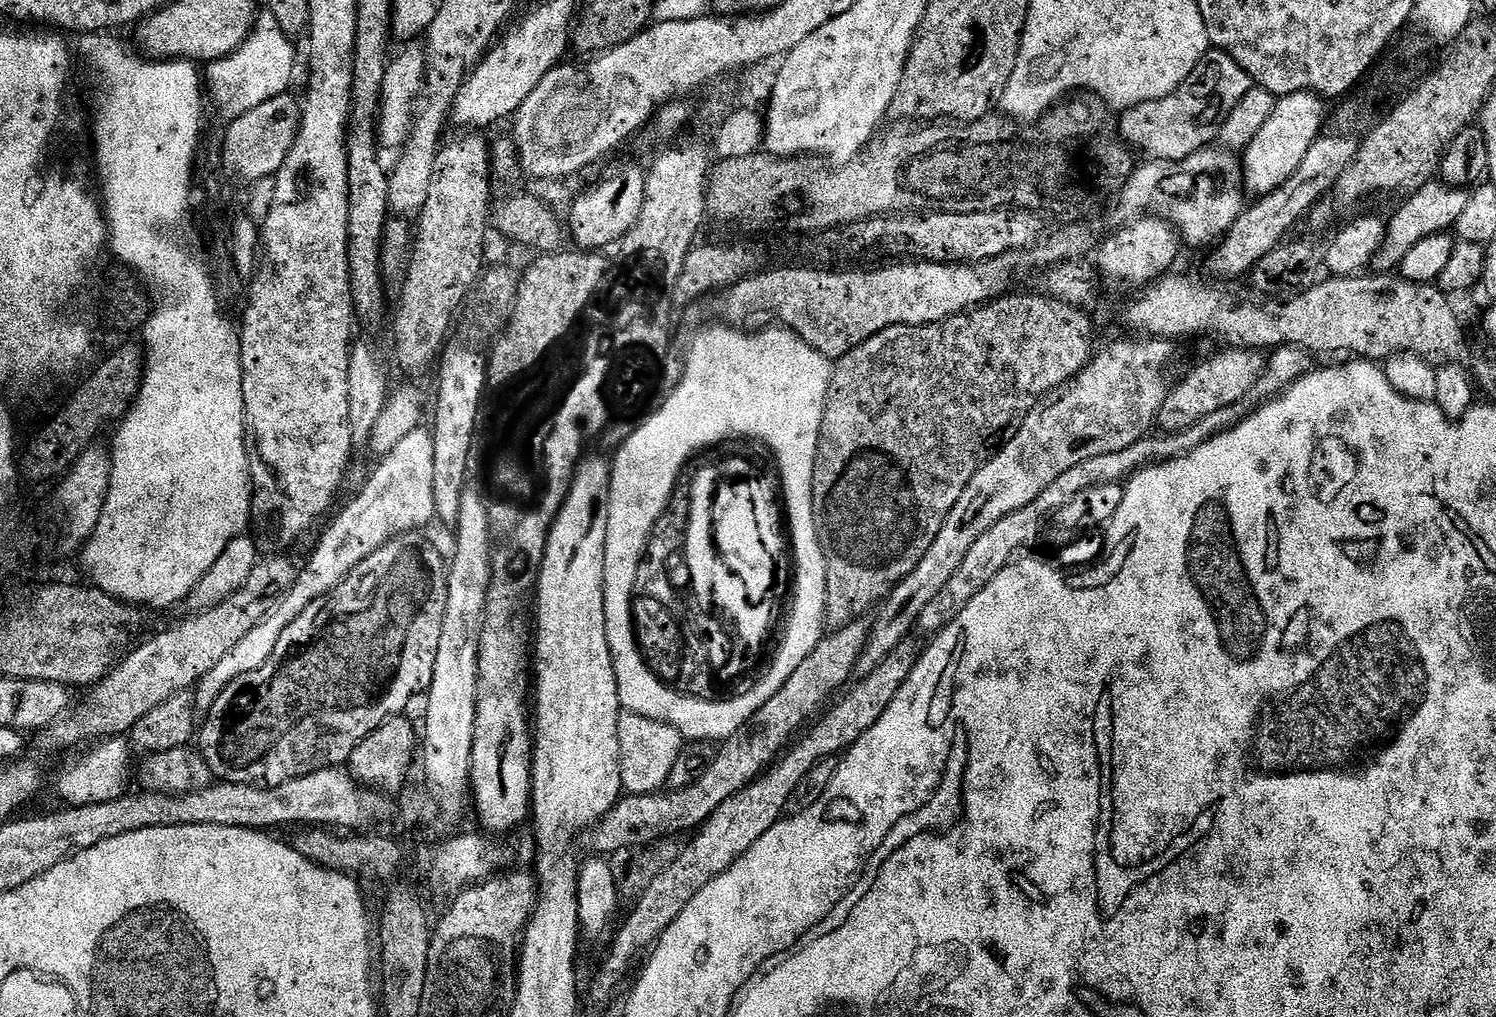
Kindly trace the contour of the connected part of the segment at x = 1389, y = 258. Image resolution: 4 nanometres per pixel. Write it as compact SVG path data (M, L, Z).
M1433 180L1418 191L1411 193L1385 225L1382 246L1371 262L1371 269L1378 274L1390 274L1399 269L1406 254L1432 234L1449 231L1465 210L1468 196L1459 188Z

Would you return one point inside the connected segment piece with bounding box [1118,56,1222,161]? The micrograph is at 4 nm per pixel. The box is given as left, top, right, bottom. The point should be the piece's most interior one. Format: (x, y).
(1173, 128)

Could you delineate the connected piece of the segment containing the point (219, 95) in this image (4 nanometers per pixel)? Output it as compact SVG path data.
M261 15L251 35L236 52L207 65L207 91L208 88L212 91L213 102L220 107L222 115L228 116L229 121L289 91L292 72L288 68L295 66L296 52L284 34L285 29L271 15Z

